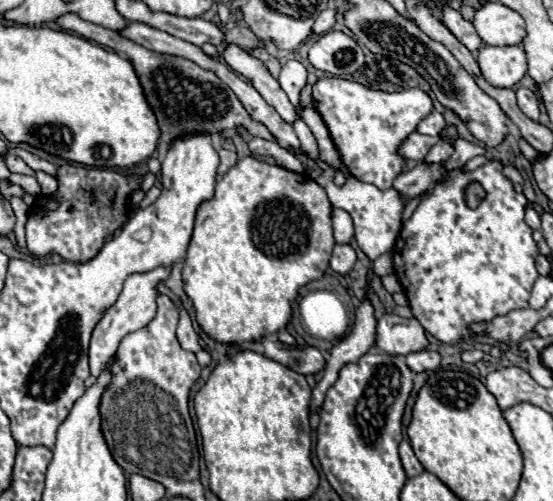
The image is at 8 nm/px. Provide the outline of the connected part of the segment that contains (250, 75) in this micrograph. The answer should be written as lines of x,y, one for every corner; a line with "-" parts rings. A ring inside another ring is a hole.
234,43
224,45
222,59
226,61
226,65
232,71
246,77
252,83
252,87
264,97
264,101
268,105
272,105
286,123
294,123
296,119
300,119
296,107
288,101
286,93
280,89
280,83
270,75
270,71
266,69
266,65
260,59
246,53
244,49
240,49

